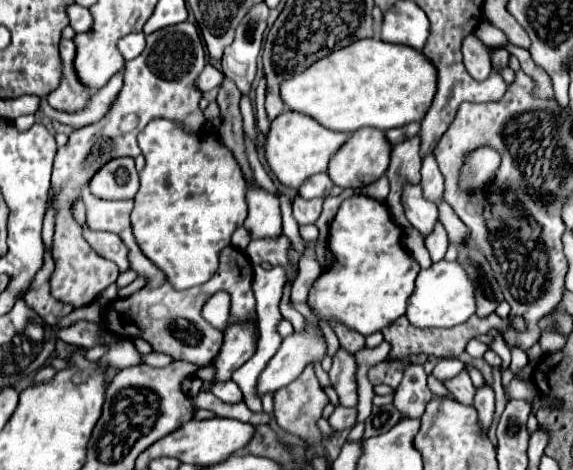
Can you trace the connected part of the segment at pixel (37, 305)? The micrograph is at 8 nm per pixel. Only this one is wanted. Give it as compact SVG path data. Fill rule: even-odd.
M46 252L44 254L44 266L42 270L36 274L34 282L32 282L32 288L26 292L26 304L32 306L42 318L46 324L50 326L56 326L66 314L72 312L72 306L68 304L62 304L58 300L54 300L50 296L50 288L48 288L48 280L52 276L52 270L54 270L54 260L50 258L50 254Z

